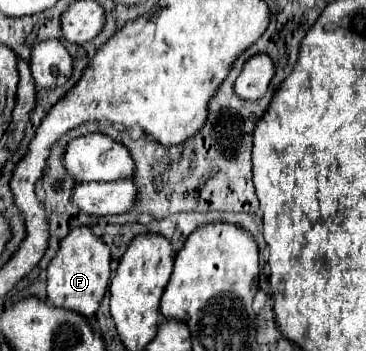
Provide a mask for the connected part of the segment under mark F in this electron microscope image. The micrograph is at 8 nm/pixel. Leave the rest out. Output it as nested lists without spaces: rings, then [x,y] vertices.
[[[81,226],[71,230],[63,238],[57,256],[47,268],[47,302],[57,308],[77,310],[85,318],[93,318],[101,306],[101,300],[111,282],[111,252],[107,244],[91,232],[91,228]]]

